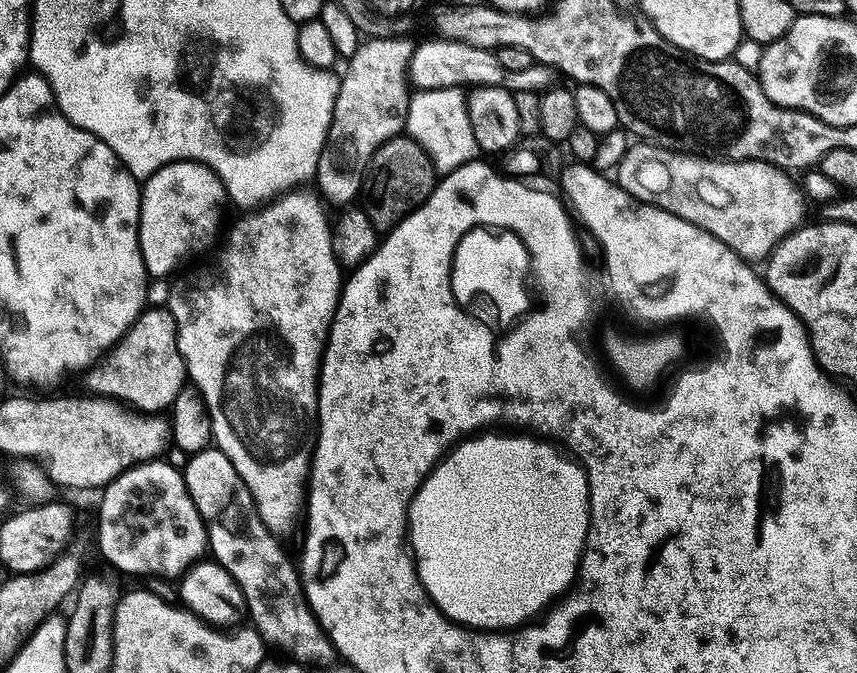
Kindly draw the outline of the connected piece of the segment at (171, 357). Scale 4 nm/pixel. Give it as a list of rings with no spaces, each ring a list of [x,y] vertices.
[[[145,307],[139,318],[126,330],[123,338],[112,345],[95,364],[83,373],[83,376],[84,384],[93,397],[119,402],[143,414],[167,413],[172,407],[174,398],[178,398],[178,394],[186,387],[186,365],[178,350],[176,323],[172,315],[168,313],[167,307]]]

